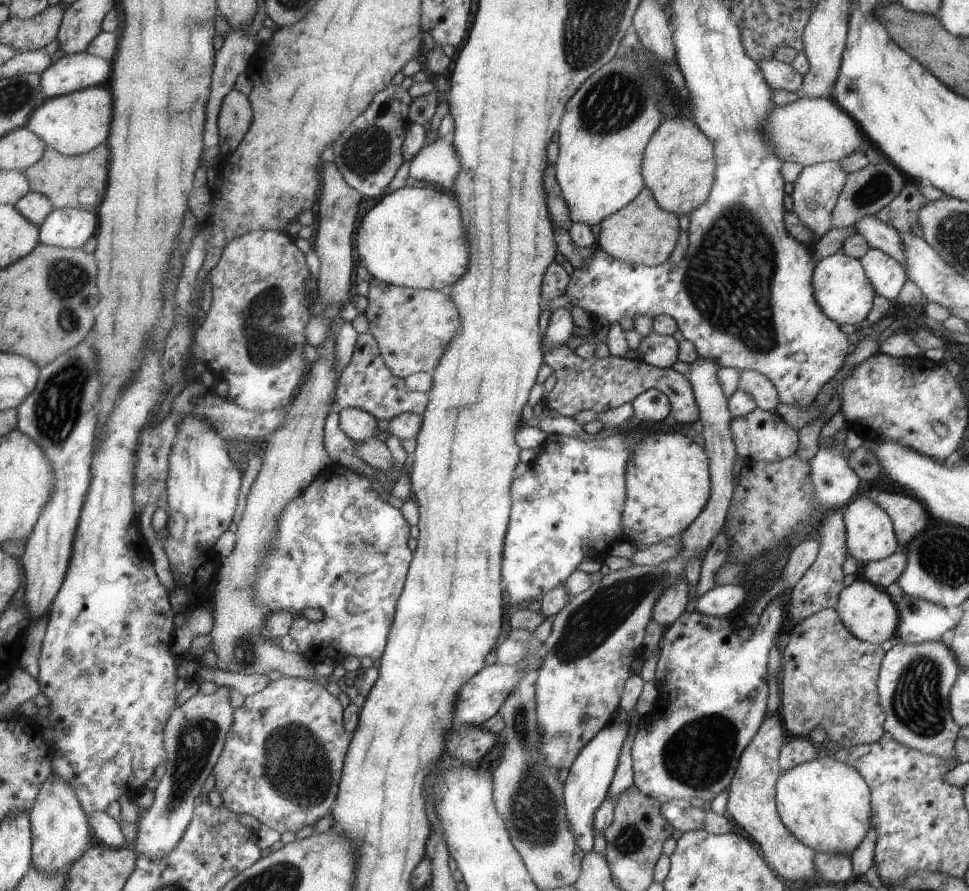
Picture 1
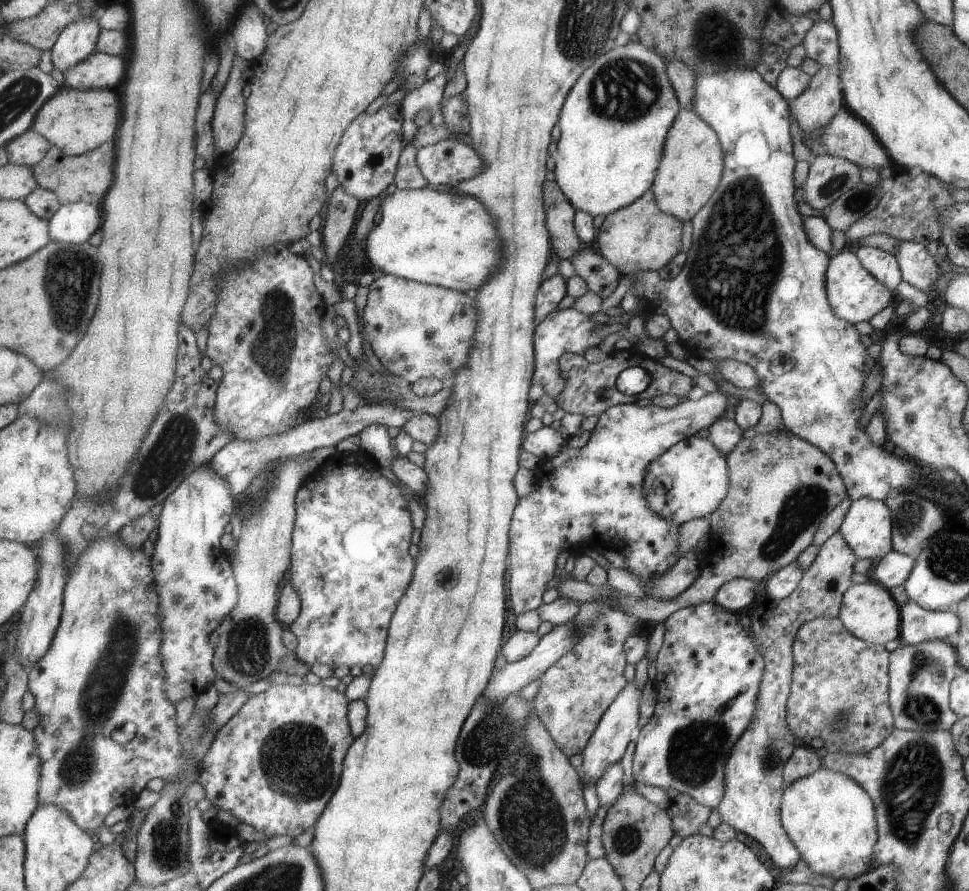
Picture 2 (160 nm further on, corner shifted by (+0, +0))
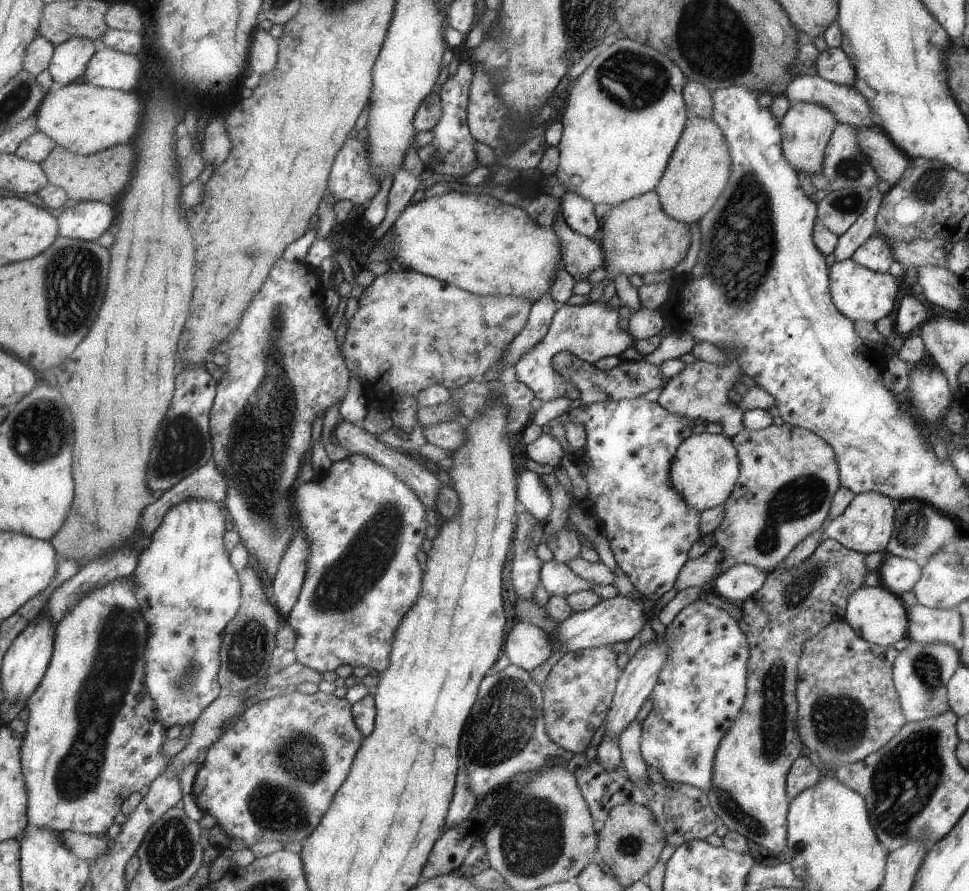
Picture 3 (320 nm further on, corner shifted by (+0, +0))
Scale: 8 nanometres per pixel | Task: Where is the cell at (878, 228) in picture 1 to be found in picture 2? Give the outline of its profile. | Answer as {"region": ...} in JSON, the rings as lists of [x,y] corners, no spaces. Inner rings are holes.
{"region":[[[898,240],[893,254],[899,262],[901,280],[925,294],[929,292],[940,272],[927,249],[919,243]]]}

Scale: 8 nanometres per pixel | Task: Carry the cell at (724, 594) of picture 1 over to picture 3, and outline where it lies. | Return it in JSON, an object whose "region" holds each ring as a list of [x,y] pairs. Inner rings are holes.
{"region":[[[739,563],[727,567],[711,582],[709,588],[722,599],[734,605],[739,605],[761,588],[765,577],[766,572],[759,570],[756,566]]]}

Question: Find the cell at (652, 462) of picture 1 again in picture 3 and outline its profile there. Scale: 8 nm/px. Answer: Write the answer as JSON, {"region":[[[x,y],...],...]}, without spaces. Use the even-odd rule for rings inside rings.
{"region":[[[691,434],[676,450],[670,466],[670,486],[696,511],[723,504],[736,484],[740,459],[732,439],[723,434]]]}

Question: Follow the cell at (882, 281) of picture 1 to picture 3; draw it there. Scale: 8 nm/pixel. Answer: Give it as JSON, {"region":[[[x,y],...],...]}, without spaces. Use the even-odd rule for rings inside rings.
{"region":[[[873,234],[850,256],[856,263],[872,271],[889,272],[889,265],[894,261],[889,242],[879,234]]]}

